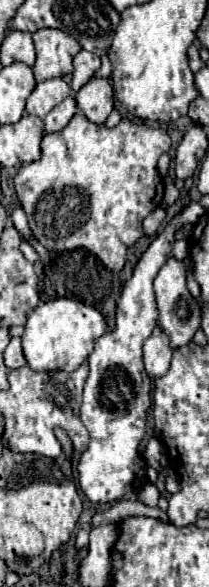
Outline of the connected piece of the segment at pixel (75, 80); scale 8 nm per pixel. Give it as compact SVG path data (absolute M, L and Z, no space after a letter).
M80 51L74 57L74 73L72 73L72 83L70 89L72 93L78 93L78 89L90 79L94 77L94 73L100 69L100 57L90 53L90 51Z

